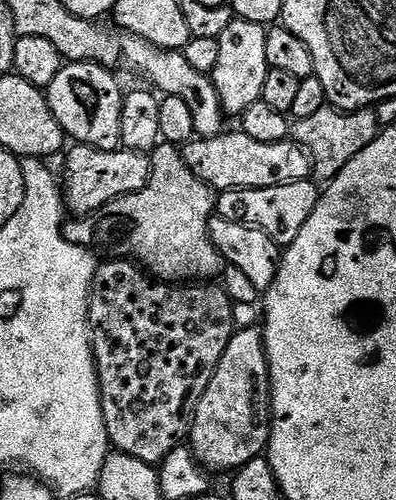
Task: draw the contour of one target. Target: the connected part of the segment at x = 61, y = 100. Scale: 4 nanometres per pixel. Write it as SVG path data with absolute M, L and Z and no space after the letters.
M71 61L63 64L60 75L52 79L46 88L46 101L56 115L62 132L71 142L91 145L104 151L112 151L121 146L120 111L124 89L118 86L115 74L94 61Z

